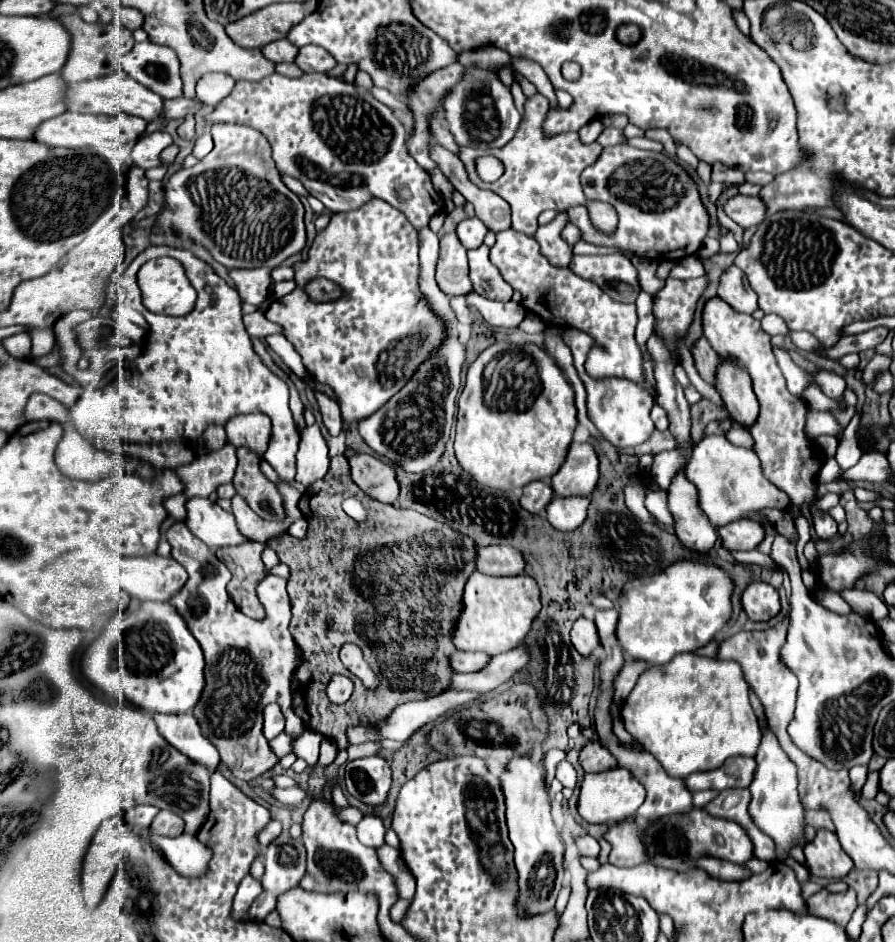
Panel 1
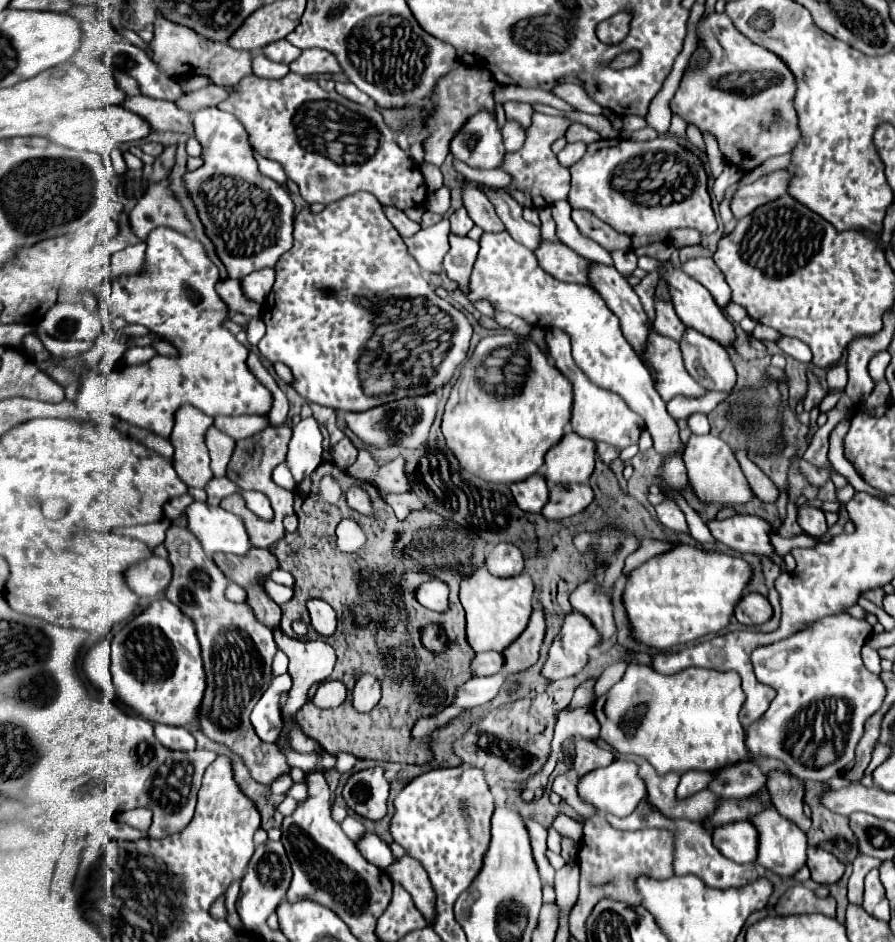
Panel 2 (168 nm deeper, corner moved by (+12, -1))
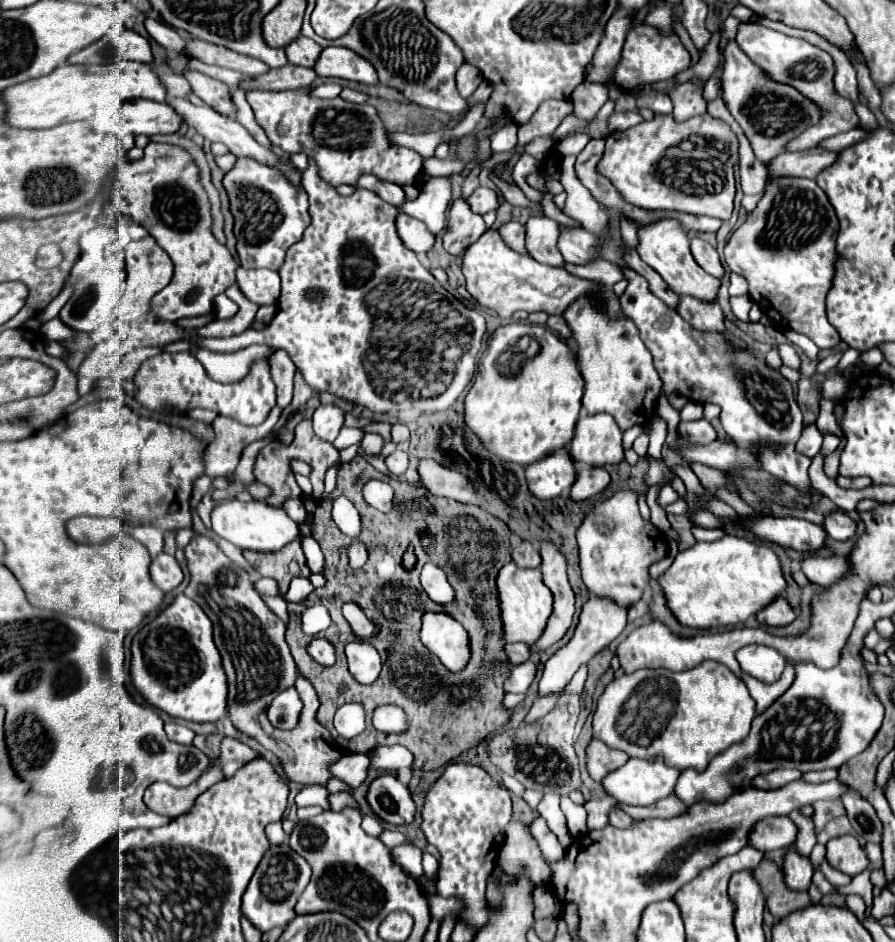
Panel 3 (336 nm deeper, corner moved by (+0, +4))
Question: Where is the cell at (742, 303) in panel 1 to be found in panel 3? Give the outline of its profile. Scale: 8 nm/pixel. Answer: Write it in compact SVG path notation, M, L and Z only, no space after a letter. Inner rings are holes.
M693 239L693 241L691 241L691 253L693 253L697 265L699 265L701 269L705 269L709 275L713 275L713 277L717 277L717 279L721 279L721 277L725 275L725 269L723 269L723 265L721 265L721 259L719 259L717 251L715 251L707 241L703 241L703 239Z

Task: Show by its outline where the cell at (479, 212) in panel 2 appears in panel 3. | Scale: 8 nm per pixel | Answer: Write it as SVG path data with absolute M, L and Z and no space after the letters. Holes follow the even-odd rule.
M507 221L507 223L501 225L499 233L509 247L525 253L525 225L521 225L517 221Z

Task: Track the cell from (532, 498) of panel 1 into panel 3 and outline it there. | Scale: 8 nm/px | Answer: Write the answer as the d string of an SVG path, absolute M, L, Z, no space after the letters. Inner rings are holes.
M559 449L543 461L537 461L525 469L529 491L541 499L559 497L575 481L575 469L569 453Z

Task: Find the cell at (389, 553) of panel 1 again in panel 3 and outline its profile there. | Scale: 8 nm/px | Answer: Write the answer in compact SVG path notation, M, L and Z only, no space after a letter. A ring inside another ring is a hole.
M355 457L351 459L349 463L341 465L339 467L339 473L337 473L337 487L335 491L327 497L327 499L321 499L317 501L317 509L315 509L315 515L313 515L313 525L311 525L311 537L321 545L321 551L323 551L323 557L325 557L325 565L323 565L323 577L327 581L327 587L323 589L315 589L305 601L303 601L303 607L311 607L311 605L327 605L331 617L333 617L333 623L331 627L323 633L323 635L329 635L329 641L333 645L337 645L337 651L339 651L339 645L345 647L345 643L349 643L355 633L349 629L349 623L343 623L341 621L341 607L345 603L355 603L359 605L367 619L375 623L377 627L377 633L373 637L373 645L375 649L379 651L381 659L383 659L383 671L381 675L377 677L377 681L373 681L371 685L361 685L355 681L355 677L349 673L347 669L347 661L341 661L337 663L333 669L325 669L325 667L319 667L305 651L307 643L311 641L311 635L305 635L301 631L301 603L289 603L289 625L287 625L287 645L295 657L295 663L299 667L301 673L305 673L307 679L311 679L311 683L315 685L317 689L317 695L319 695L319 711L317 711L317 721L327 727L333 735L333 739L337 741L339 747L351 751L351 753L367 753L369 749L377 747L377 745L403 745L407 747L411 753L413 753L413 767L415 769L423 769L423 771L433 771L441 765L447 765L449 761L453 761L455 757L459 757L465 749L471 749L473 745L477 745L479 741L483 741L489 733L493 733L497 727L501 727L509 713L507 709L501 705L501 699L503 699L503 683L505 679L509 677L509 665L507 665L507 657L505 657L505 651L503 651L503 639L501 639L501 619L499 619L499 605L497 605L497 589L495 589L495 577L499 573L499 569L511 561L511 545L509 545L509 527L499 521L497 517L489 515L485 509L481 507L475 507L475 505L463 505L459 501L453 501L453 499L443 499L443 497L435 497L435 495L429 495L429 491L425 487L409 487L405 483L399 483L383 473L379 473L377 469L373 469L365 457ZM367 479L383 479L387 481L393 489L395 489L395 511L391 511L389 515L383 515L379 511L375 511L373 507L369 507L365 503L365 499L361 497L361 487L365 485ZM339 495L345 495L359 511L361 515L361 535L357 537L359 541L363 541L367 545L367 553L369 553L369 559L367 563L361 567L361 569L351 569L349 565L349 559L347 559L347 549L351 545L351 539L347 535L343 535L333 517L331 517L331 503L335 497ZM421 535L429 535L431 537L431 561L439 561L441 567L445 569L445 573L449 577L453 577L453 583L455 583L455 591L457 591L457 597L455 597L455 619L461 621L465 625L465 629L469 631L469 637L471 637L471 661L469 665L455 673L455 679L443 679L447 675L447 669L445 665L441 665L439 659L435 657L429 657L425 653L425 661L415 661L415 639L419 637L419 629L421 629L421 619L415 617L415 595L425 595L421 583L419 583L419 575L421 575L421 567L425 565L425 551L423 551L423 545L421 545ZM413 543L415 545L415 553L417 553L417 565L407 571L403 569L401 565L401 555L403 555L403 549L407 549L407 545ZM341 683L347 683L349 689L347 693L339 693L339 685ZM343 703L361 703L363 709L365 709L365 715L367 715L367 727L361 735L353 737L351 741L347 741L345 745L345 739L341 739L337 735L337 731L333 729L333 715L335 711L343 705ZM381 705L397 705L405 711L405 717L407 717L407 731L403 733L381 733L381 731L375 731L371 719L373 719L373 711Z

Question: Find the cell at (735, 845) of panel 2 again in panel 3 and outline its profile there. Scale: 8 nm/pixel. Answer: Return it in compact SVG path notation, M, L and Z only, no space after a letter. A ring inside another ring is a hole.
M765 817L749 831L749 845L761 853L783 849L793 845L797 827L789 817Z

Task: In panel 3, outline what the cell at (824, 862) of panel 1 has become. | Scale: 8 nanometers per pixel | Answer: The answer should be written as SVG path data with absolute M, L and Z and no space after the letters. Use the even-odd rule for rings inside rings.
M851 835L835 837L825 847L827 847L827 855L825 855L827 863L833 869L837 869L849 877L855 877L869 865L865 851L861 849L859 841Z

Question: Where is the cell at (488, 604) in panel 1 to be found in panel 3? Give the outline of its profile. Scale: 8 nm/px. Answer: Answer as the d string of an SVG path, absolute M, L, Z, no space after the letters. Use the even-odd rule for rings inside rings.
M507 563L501 567L501 573L497 575L497 593L499 593L499 605L501 605L501 621L503 621L503 633L505 643L527 643L533 645L539 635L543 633L547 619L551 615L553 595L545 587L541 579L539 569L519 569L515 563Z

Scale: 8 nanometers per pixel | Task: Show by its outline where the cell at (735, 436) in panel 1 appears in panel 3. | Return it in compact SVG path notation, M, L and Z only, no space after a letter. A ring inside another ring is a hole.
M687 401L687 405L681 409L681 419L683 421L697 421L703 419L703 405Z

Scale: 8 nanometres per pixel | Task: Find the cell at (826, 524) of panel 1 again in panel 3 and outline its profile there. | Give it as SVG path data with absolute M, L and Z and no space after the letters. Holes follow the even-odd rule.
M837 511L825 515L823 527L833 539L839 539L839 541L845 541L855 533L855 521L845 513L837 513Z

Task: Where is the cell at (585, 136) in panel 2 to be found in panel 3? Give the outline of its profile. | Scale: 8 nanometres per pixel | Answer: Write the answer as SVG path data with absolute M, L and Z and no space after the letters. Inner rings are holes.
M577 133L577 135L573 135L573 137L567 137L563 143L559 143L557 145L557 153L561 155L561 157L565 157L565 155L579 155L581 153L581 149L591 141L593 137L591 135L587 135L587 133Z

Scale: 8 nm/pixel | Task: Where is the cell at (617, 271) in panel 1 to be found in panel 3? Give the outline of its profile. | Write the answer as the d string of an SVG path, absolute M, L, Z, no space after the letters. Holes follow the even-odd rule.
M535 215L527 221L525 229L527 229L527 251L539 263L551 267L565 267L565 259L557 249L557 233L561 231L557 221L543 215Z

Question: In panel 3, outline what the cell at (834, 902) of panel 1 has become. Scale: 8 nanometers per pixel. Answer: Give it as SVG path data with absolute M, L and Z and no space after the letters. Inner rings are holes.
M763 859L759 863L759 867L755 869L755 877L763 887L767 907L775 919L783 919L785 915L811 905L811 897L807 891L797 893L797 891L785 887L782 871L775 863Z

